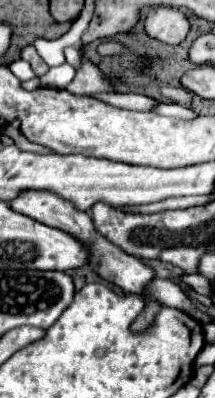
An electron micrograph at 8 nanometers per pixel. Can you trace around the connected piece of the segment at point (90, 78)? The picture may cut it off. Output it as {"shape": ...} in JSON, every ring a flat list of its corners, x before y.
{"shape":[[83,58,83,64,77,70,75,80,69,84,69,92,79,96,89,96,93,92,113,92,113,86,105,80,103,72,93,62]]}

